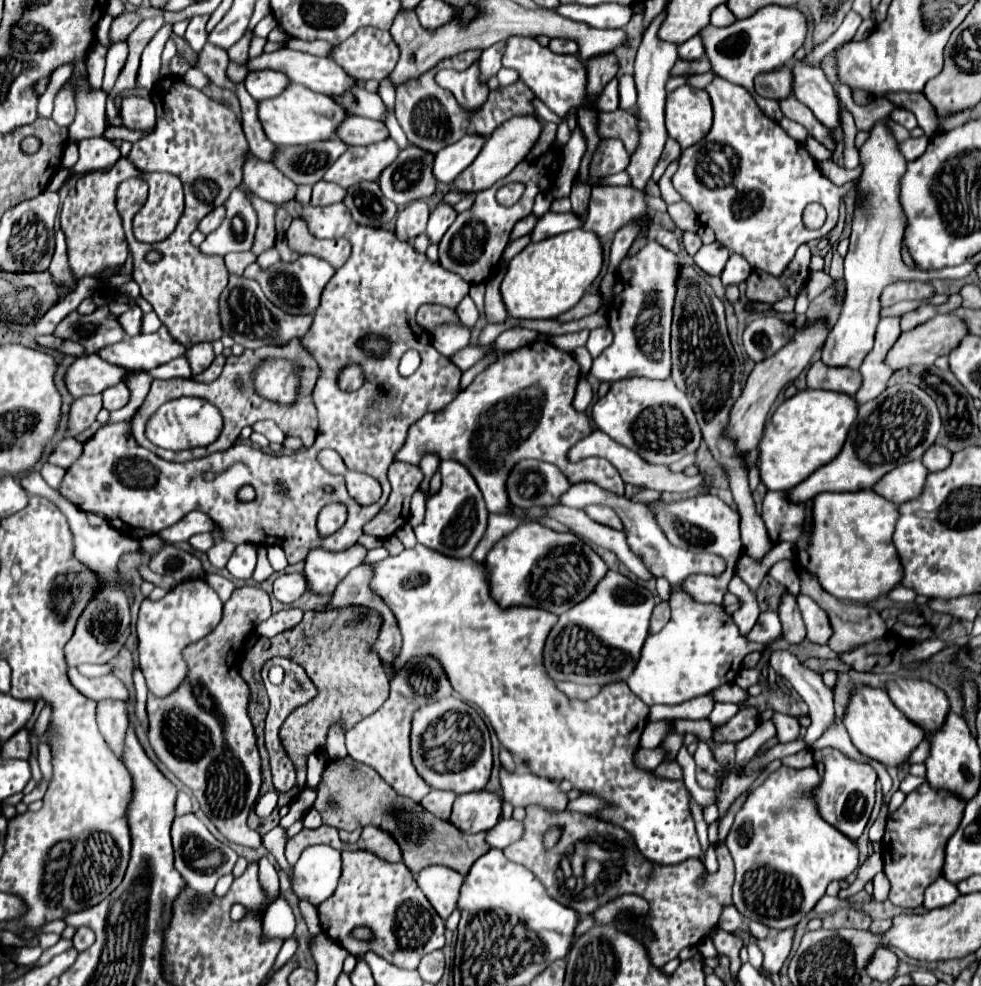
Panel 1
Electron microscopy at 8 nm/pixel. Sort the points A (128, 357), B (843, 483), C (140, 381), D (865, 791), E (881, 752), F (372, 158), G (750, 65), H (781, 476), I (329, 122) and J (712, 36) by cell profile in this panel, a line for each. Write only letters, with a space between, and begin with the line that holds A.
A
B
C
D
E
F
G J
H
I

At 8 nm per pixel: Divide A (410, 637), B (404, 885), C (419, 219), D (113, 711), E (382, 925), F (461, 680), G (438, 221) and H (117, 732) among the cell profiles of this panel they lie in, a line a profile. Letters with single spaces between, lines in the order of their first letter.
A F
B E
C
D H
G

